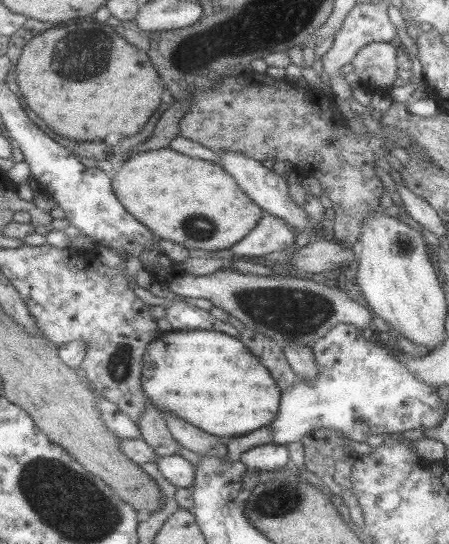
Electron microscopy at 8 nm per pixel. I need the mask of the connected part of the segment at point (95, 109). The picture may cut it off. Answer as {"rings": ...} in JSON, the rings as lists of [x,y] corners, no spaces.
{"rings":[[[95,18],[79,19],[79,23],[56,25],[39,37],[34,37],[25,46],[27,49],[23,51],[16,67],[17,82],[30,108],[51,129],[55,129],[57,134],[67,135],[79,141],[104,140],[111,133],[122,133],[125,137],[133,137],[147,127],[151,117],[163,105],[163,95],[167,88],[161,83],[161,72],[150,52],[139,49],[130,43],[128,38],[123,38],[113,25],[99,22]]]}

